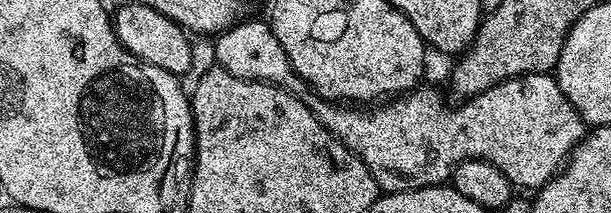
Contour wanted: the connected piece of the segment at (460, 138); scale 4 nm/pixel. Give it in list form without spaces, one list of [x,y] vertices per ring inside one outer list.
[[[531,73],[530,75],[522,75],[521,77],[512,77],[508,81],[498,83],[494,87],[490,87],[486,91],[482,91],[473,97],[461,100],[459,103],[456,103],[453,109],[448,105],[444,105],[444,101],[440,98],[438,90],[424,88],[425,87],[417,87],[399,97],[391,98],[387,103],[377,104],[375,108],[373,108],[376,109],[373,113],[368,110],[371,108],[353,107],[348,103],[326,101],[319,95],[312,95],[310,99],[307,98],[306,104],[314,116],[318,118],[350,152],[358,155],[362,159],[362,163],[366,163],[370,175],[376,180],[377,190],[383,191],[384,193],[402,193],[406,189],[425,189],[431,185],[445,184],[445,182],[451,178],[453,171],[464,161],[488,161],[494,167],[498,167],[498,171],[502,171],[502,175],[506,175],[506,179],[510,179],[513,186],[520,188],[521,185],[524,189],[535,191],[560,172],[577,143],[586,136],[586,123],[580,118],[574,106],[566,99],[566,95],[562,95],[562,91],[558,87],[556,78],[552,73]]]

